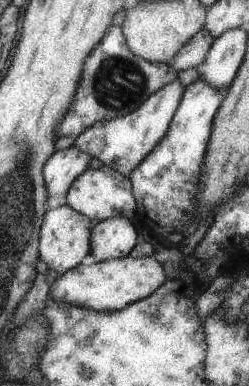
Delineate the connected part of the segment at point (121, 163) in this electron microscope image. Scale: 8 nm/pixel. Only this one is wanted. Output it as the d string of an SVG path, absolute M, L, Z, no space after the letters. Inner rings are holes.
M175 78L121 119L101 120L93 124L88 131L75 138L74 146L99 159L104 166L129 176L144 163L145 156L148 156L167 135L173 116L176 115L177 108L184 98L185 89L179 78Z

